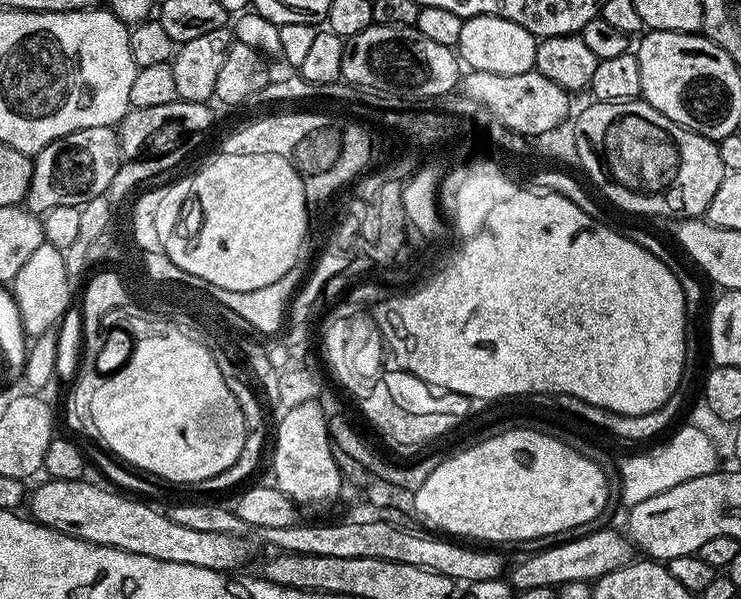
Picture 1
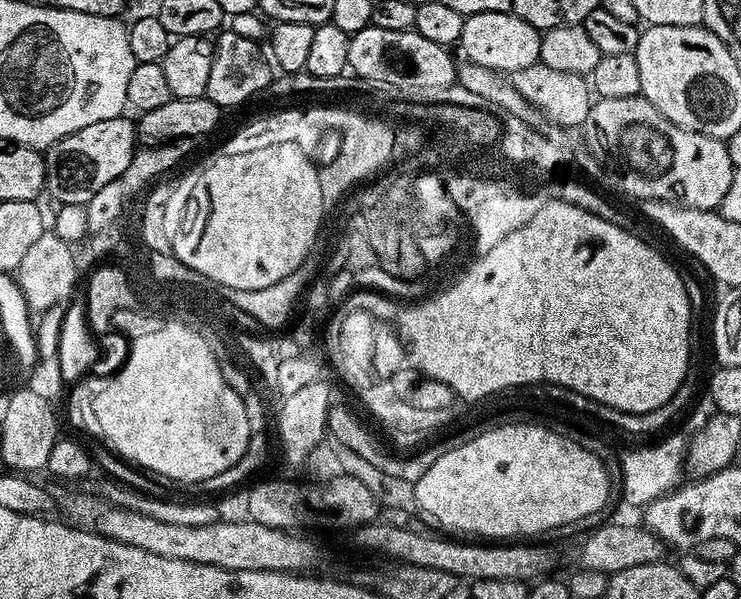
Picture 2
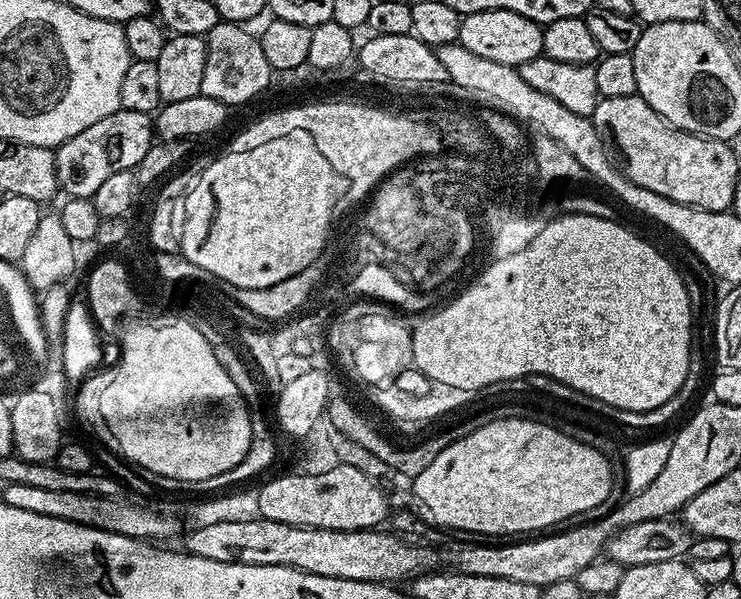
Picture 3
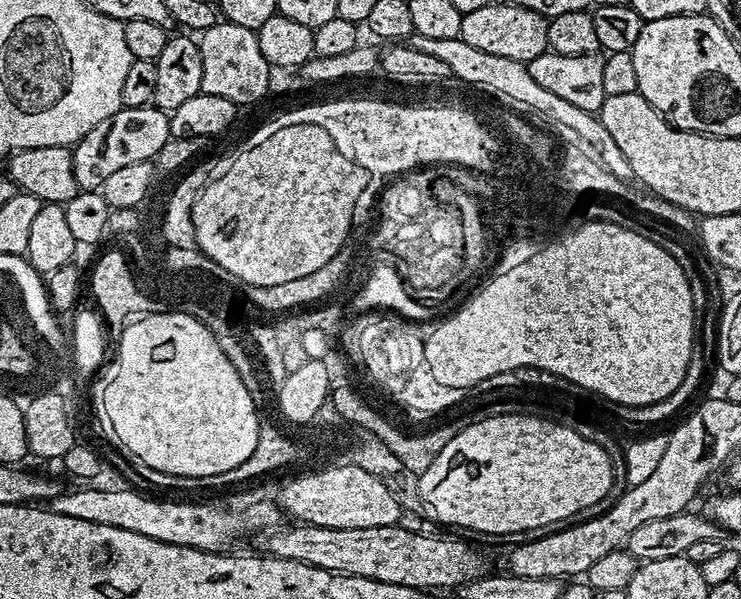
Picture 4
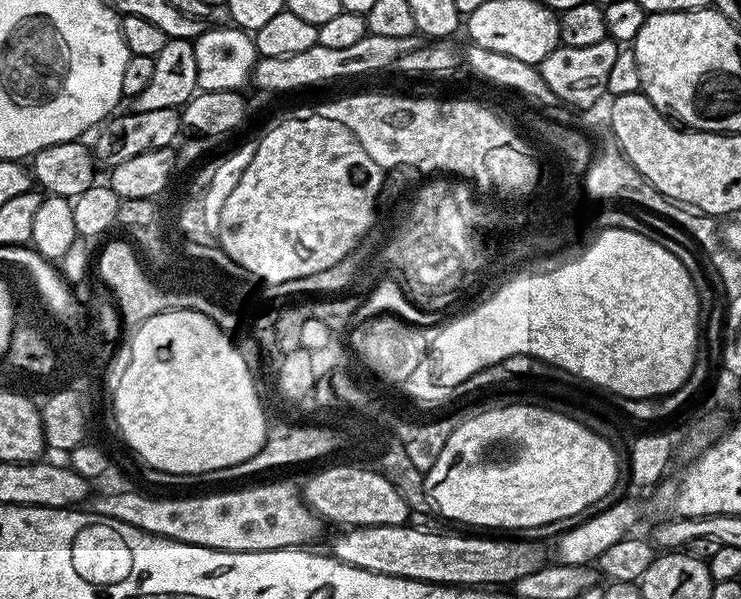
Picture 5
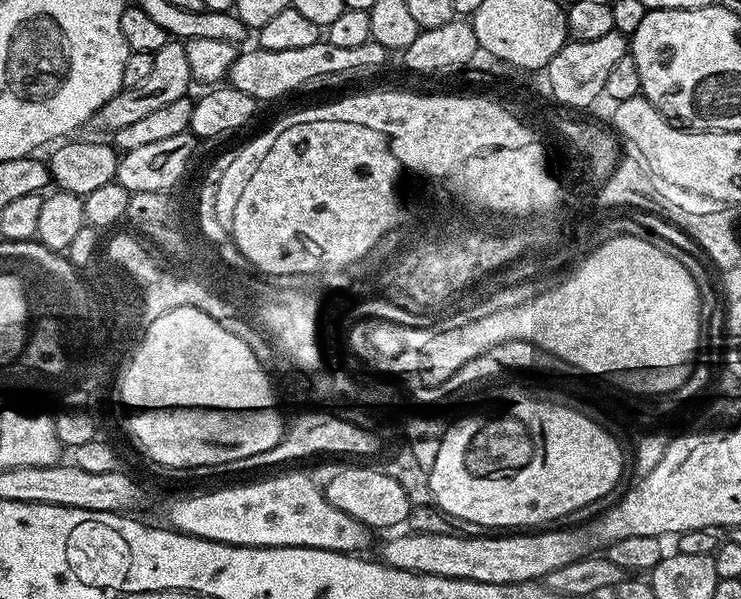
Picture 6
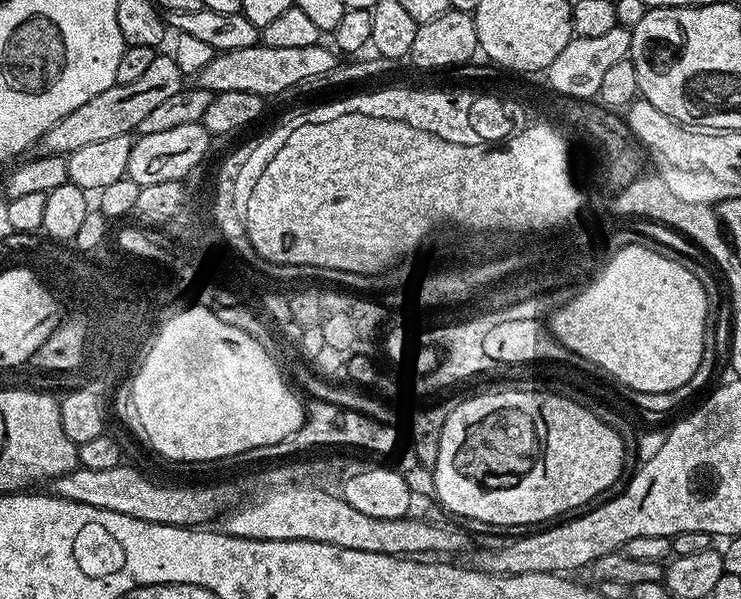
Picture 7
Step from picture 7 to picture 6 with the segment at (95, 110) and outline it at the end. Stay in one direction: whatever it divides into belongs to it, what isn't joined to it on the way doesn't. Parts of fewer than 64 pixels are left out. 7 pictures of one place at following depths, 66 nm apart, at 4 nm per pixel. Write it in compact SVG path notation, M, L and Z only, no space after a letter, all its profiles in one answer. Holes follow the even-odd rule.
M175 38L169 39L168 44L162 46L162 50L152 53L152 57L154 66L150 70L150 75L142 81L142 86L121 88L118 94L114 94L114 98L106 102L106 106L102 106L96 112L95 123L100 123L105 128L105 133L111 134L122 130L122 126L130 126L142 118L147 118L161 106L166 106L177 98L189 95L188 87L193 87L194 81L190 74L190 62L186 59L183 43Z

